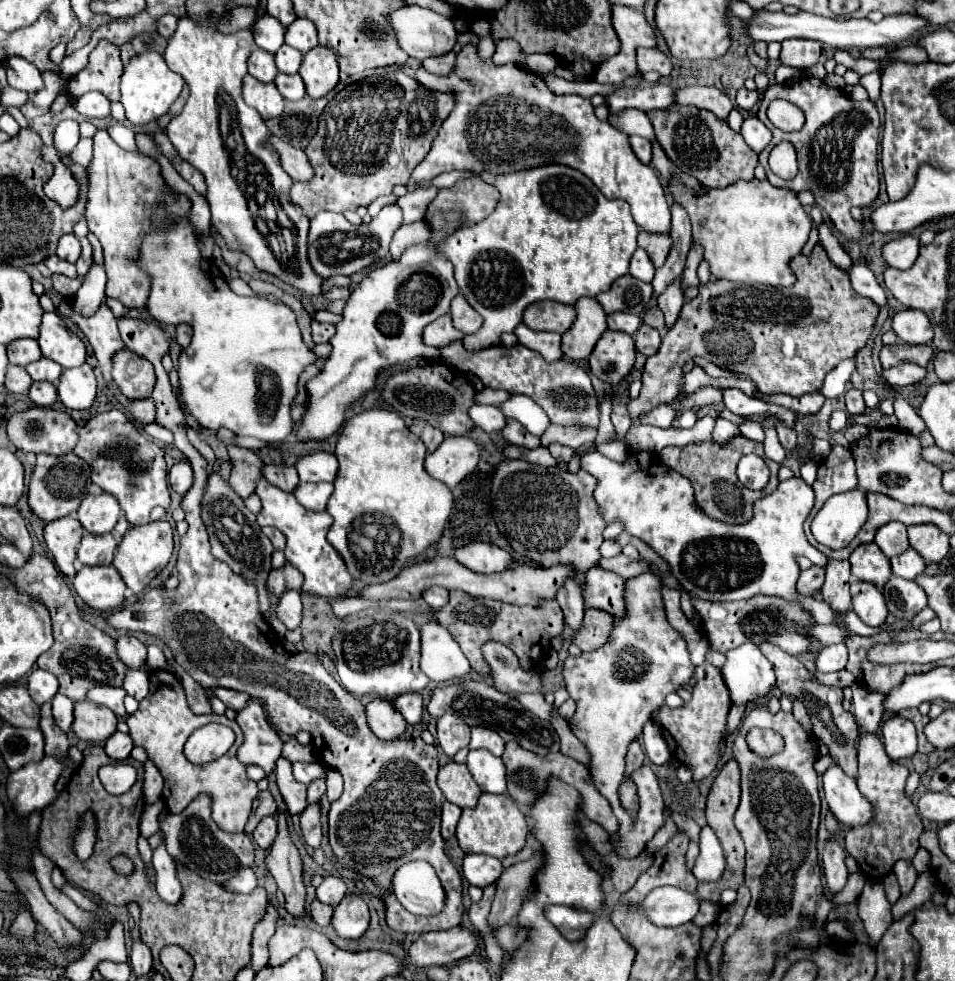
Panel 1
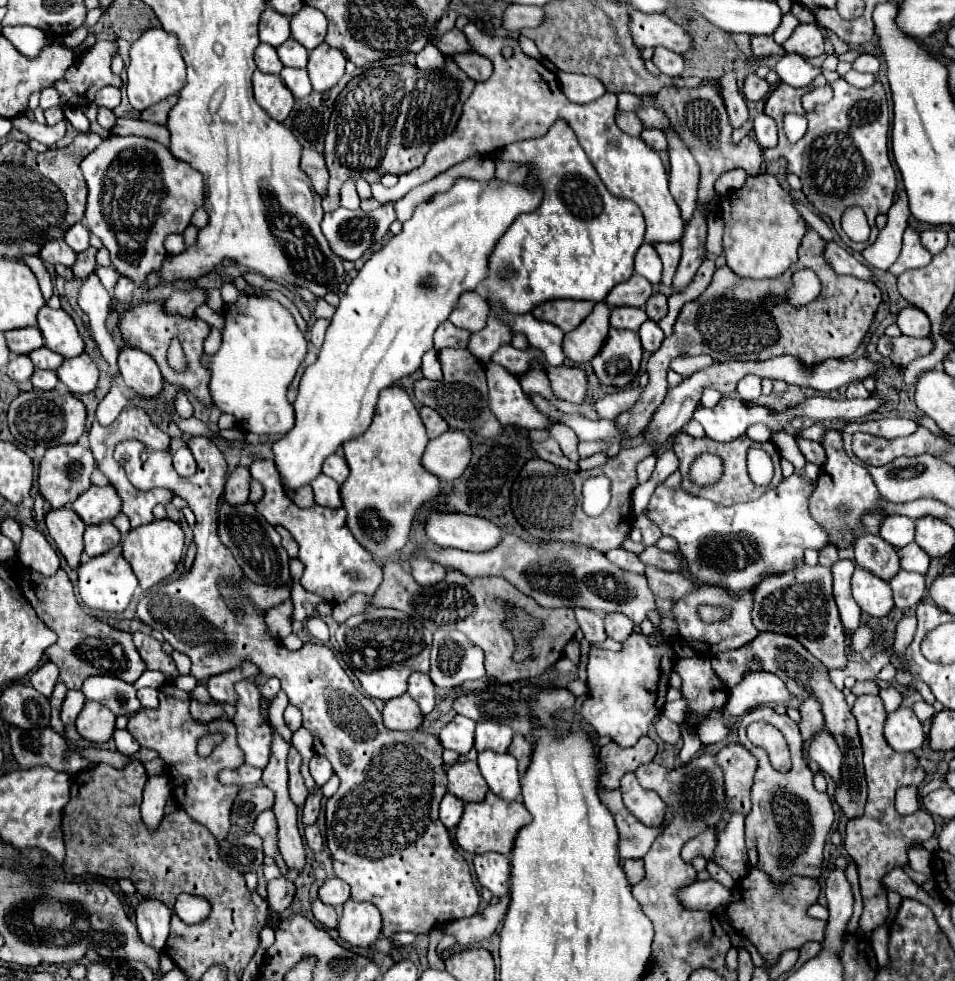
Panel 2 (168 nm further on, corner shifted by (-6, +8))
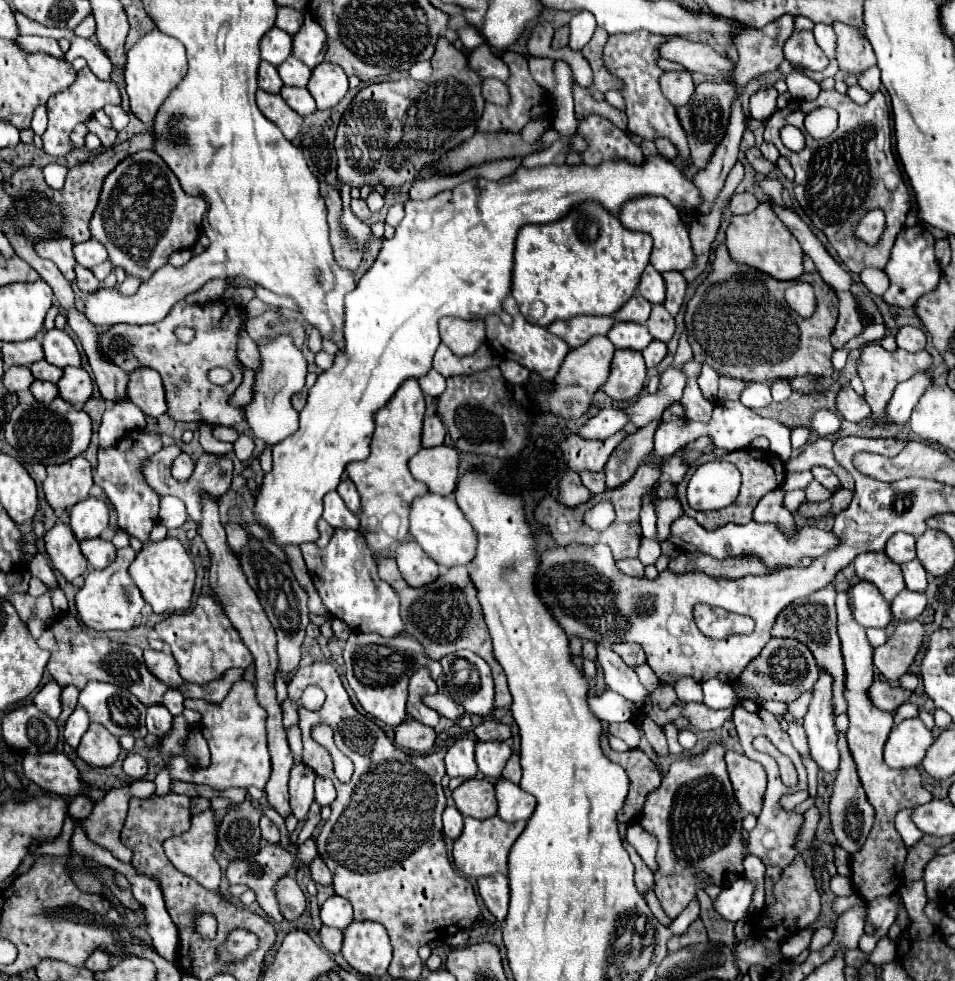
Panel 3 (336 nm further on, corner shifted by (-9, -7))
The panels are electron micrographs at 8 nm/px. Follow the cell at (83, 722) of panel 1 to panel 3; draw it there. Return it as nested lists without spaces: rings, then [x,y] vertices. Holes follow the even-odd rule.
[[[90,724],[86,734],[82,736],[82,742],[76,750],[76,754],[94,768],[112,766],[120,754],[120,742],[116,736],[112,736],[102,724]]]

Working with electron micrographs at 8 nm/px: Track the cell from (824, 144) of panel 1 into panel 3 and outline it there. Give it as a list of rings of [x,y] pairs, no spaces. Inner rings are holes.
[[[822,90],[820,96],[812,102],[804,100],[792,100],[784,110],[776,110],[766,120],[766,132],[764,140],[772,142],[780,154],[784,154],[794,172],[794,196],[806,216],[812,220],[816,228],[820,228],[828,242],[834,246],[838,258],[852,274],[860,274],[864,268],[878,268],[882,270],[890,258],[890,248],[894,244],[896,234],[902,230],[906,222],[906,214],[910,210],[910,194],[904,186],[900,168],[892,154],[892,142],[890,142],[890,112],[886,106],[886,98],[882,92],[872,94],[872,98],[866,104],[856,104],[848,96],[838,94],[836,90]],[[830,106],[838,112],[838,128],[832,136],[816,140],[812,136],[806,136],[806,146],[800,152],[788,150],[780,140],[780,128],[774,128],[774,124],[792,124],[804,132],[804,118],[810,110]],[[886,174],[898,176],[898,186],[884,186]],[[870,208],[882,208],[888,218],[888,236],[882,236],[880,244],[868,252],[868,248],[862,242],[856,242],[852,232],[858,224],[858,220],[870,212]]]

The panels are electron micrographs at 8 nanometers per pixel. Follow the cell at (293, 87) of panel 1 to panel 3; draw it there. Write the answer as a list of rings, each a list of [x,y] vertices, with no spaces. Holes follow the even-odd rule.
[[[284,86],[282,92],[280,92],[280,96],[300,116],[308,116],[310,112],[316,110],[316,102],[314,102],[312,94],[306,88],[290,88],[290,86]]]

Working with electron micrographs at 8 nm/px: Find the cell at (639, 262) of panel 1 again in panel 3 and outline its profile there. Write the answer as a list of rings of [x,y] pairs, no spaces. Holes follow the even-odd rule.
[[[646,266],[640,284],[638,284],[638,292],[650,302],[650,304],[664,304],[664,296],[666,296],[666,286],[664,286],[664,278],[660,272],[656,272],[652,266]]]

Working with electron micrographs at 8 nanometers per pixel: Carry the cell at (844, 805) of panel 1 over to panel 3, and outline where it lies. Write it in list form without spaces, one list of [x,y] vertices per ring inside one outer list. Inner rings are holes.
[[[820,670],[820,678],[812,690],[812,702],[804,716],[804,730],[808,734],[808,744],[812,760],[826,772],[836,772],[840,754],[836,748],[836,728],[834,728],[834,702],[832,702],[832,682],[834,678]]]

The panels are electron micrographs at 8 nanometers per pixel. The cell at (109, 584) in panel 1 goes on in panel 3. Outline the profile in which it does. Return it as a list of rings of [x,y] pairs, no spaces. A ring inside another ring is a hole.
[[[126,546],[116,552],[116,560],[108,564],[104,570],[92,570],[86,574],[86,582],[76,594],[76,612],[84,622],[84,626],[96,632],[108,632],[108,630],[126,632],[136,624],[136,618],[140,616],[140,610],[144,608],[146,602],[128,574],[128,566],[134,562],[134,558],[136,552],[130,546]]]

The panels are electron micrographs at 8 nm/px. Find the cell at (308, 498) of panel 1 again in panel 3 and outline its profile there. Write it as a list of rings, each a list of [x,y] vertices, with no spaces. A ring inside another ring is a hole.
[[[328,492],[324,496],[324,514],[322,514],[322,518],[330,526],[334,526],[334,528],[352,528],[352,530],[358,530],[358,526],[360,526],[358,516],[352,514],[346,508],[346,504],[340,498],[338,492]]]

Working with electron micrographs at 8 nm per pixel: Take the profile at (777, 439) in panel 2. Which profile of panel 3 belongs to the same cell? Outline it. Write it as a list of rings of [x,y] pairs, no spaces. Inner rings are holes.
[[[794,472],[794,474],[786,474],[786,480],[782,484],[782,490],[796,490],[796,488],[806,488],[812,482],[812,474],[810,472]]]

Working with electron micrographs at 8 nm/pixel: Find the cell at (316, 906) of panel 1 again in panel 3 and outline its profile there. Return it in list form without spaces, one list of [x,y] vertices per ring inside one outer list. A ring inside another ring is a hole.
[[[322,926],[320,930],[320,938],[322,938],[322,944],[328,952],[332,954],[338,954],[340,952],[340,946],[342,946],[342,932],[338,928],[330,928],[330,926]]]

